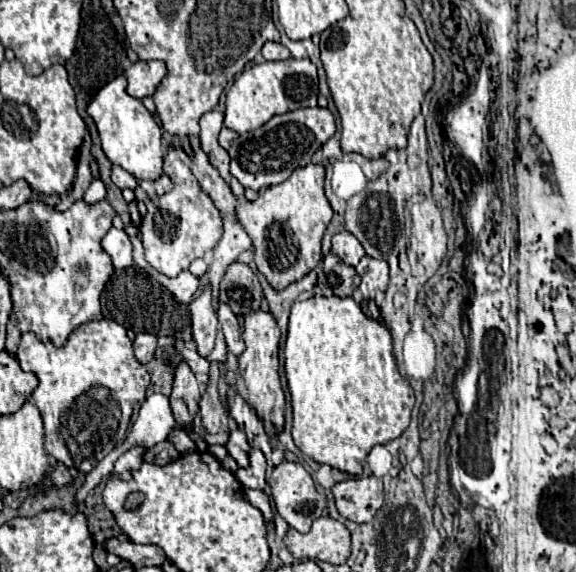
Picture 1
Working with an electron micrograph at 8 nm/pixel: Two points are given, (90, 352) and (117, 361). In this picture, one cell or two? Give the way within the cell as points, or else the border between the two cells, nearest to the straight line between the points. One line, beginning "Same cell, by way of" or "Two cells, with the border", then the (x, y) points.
Same cell, by way of (93, 361)

